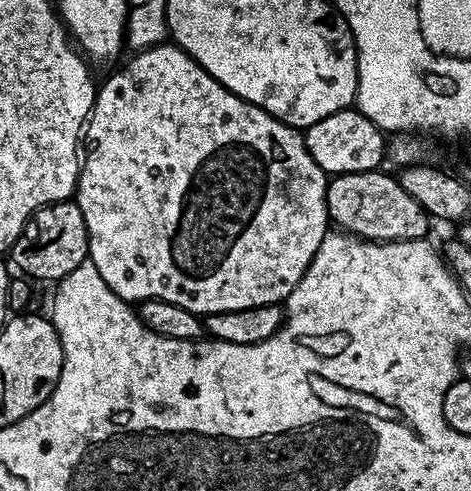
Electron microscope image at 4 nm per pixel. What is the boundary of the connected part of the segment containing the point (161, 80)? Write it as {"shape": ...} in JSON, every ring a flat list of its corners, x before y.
{"shape":[[173,44,153,46,139,50,123,70,118,70,106,83,97,87,94,106,84,127,84,157,78,171,76,201,84,212,88,228,90,253,88,261,96,264,96,272,104,276,104,284,125,302,141,304,150,299,179,305,188,312,205,316,216,312,236,312,264,304,282,304,300,284,320,240,328,233,326,213,326,183,328,176,312,160,306,139,295,127,288,126,251,102,245,102,228,88,224,88,199,62,186,51]]}

